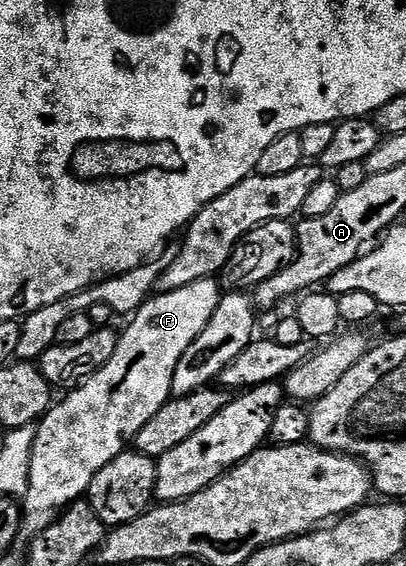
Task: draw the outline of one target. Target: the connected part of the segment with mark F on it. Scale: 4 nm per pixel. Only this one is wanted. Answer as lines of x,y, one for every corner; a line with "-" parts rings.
217,277
205,278
204,280
196,280
196,284
184,284
184,288
176,288
167,294
155,293
147,298
138,311
129,319
130,322
126,326
126,331
121,331
118,343
116,344
116,352
112,352
112,360
108,360
108,364
104,364
104,368
100,368
90,378
82,381
80,386
74,387
65,395
63,402
55,401
50,409
42,415
37,423
38,431
36,432
36,440
32,448
32,460
30,461
30,475
28,476
28,488
20,499
20,509
22,511
22,523
18,529
17,545
22,548
29,547
36,536
40,536
40,532
44,532
44,528
48,528
48,524
55,522
66,507
71,506
73,502
79,501
89,491
92,480
96,476
96,472
100,472
100,468
104,468
104,464
108,464
116,456
120,456
133,443
136,432
140,432
140,428
144,428
144,424
148,424
148,420
152,420
152,416
156,416
156,412
160,412
160,408
164,408
164,404
169,402
172,395
172,376
176,364
180,360
180,356
184,356
184,352
188,352
188,348
192,344
192,340
196,340
196,336
200,336
200,332
204,332
204,328
208,324
208,320
212,320
212,312
216,312
216,308
220,304
224,290
220,285

